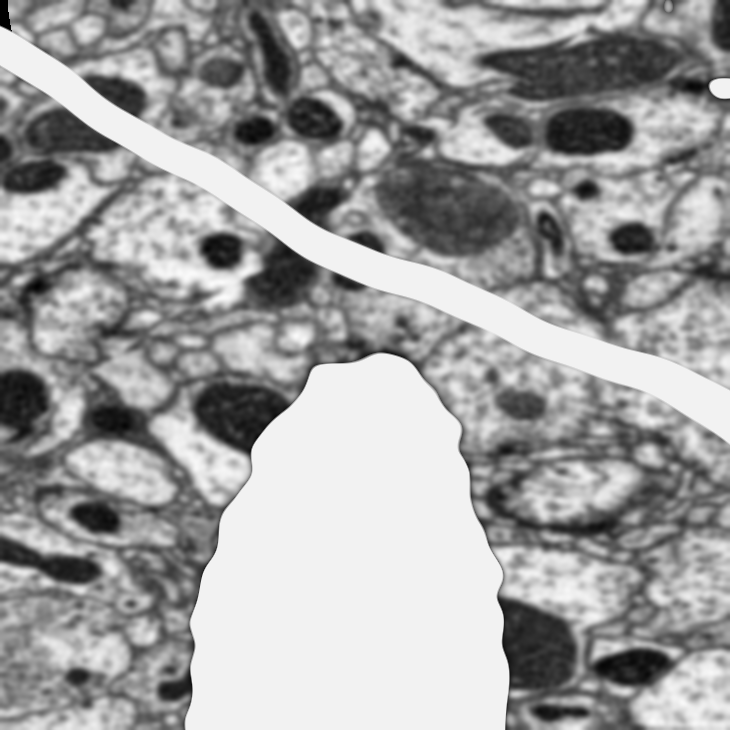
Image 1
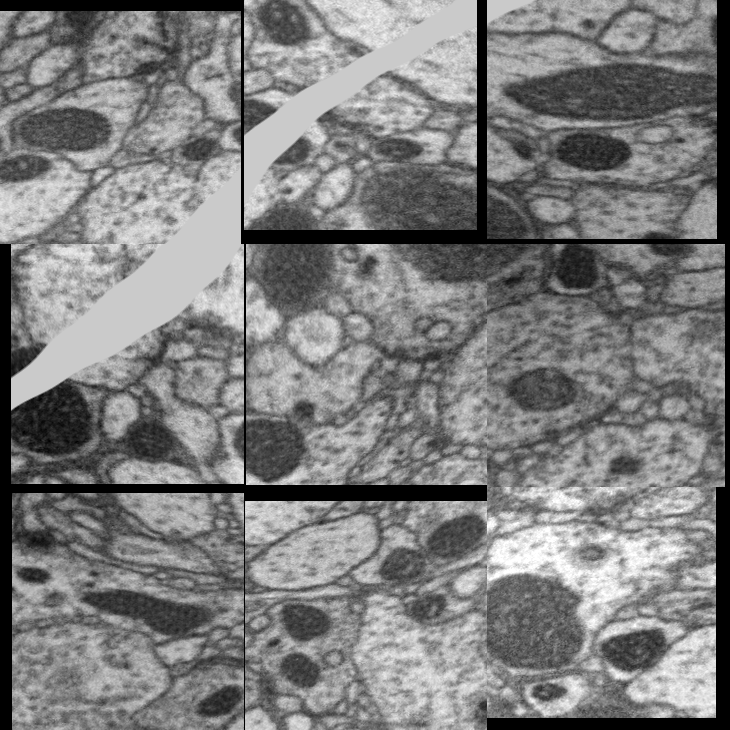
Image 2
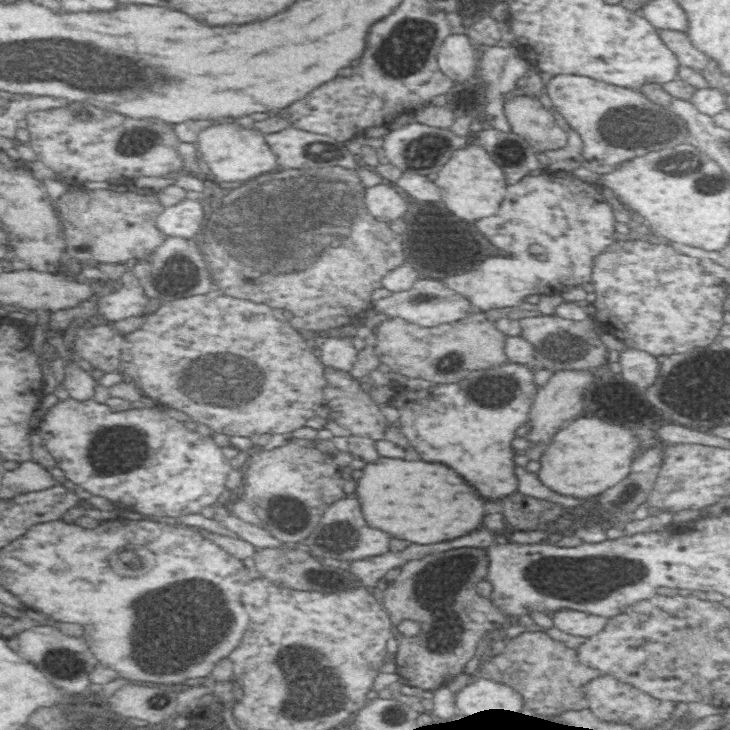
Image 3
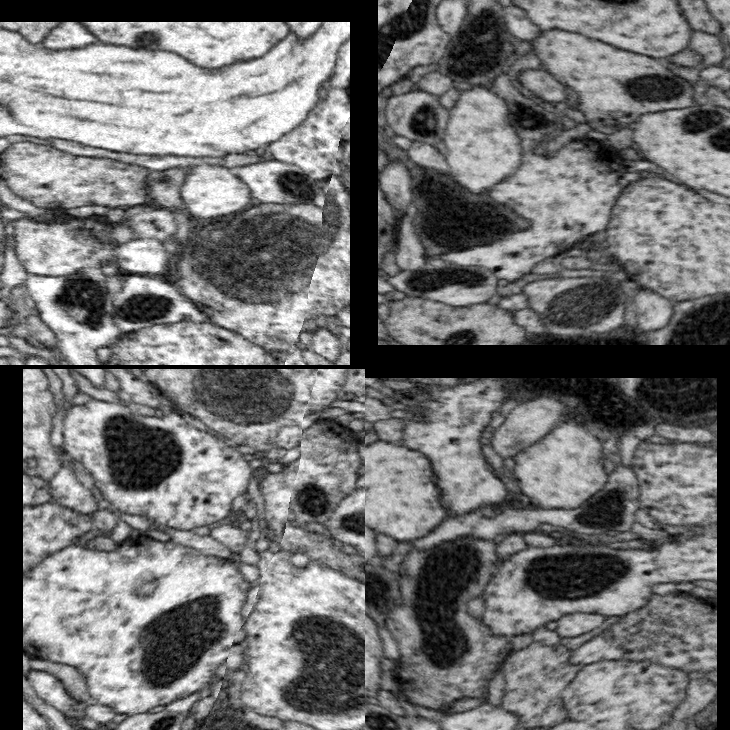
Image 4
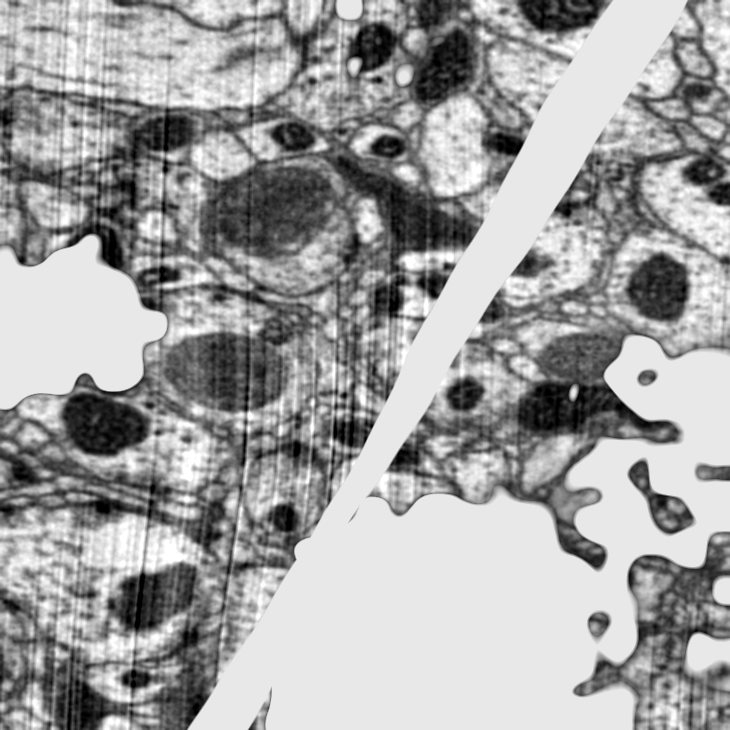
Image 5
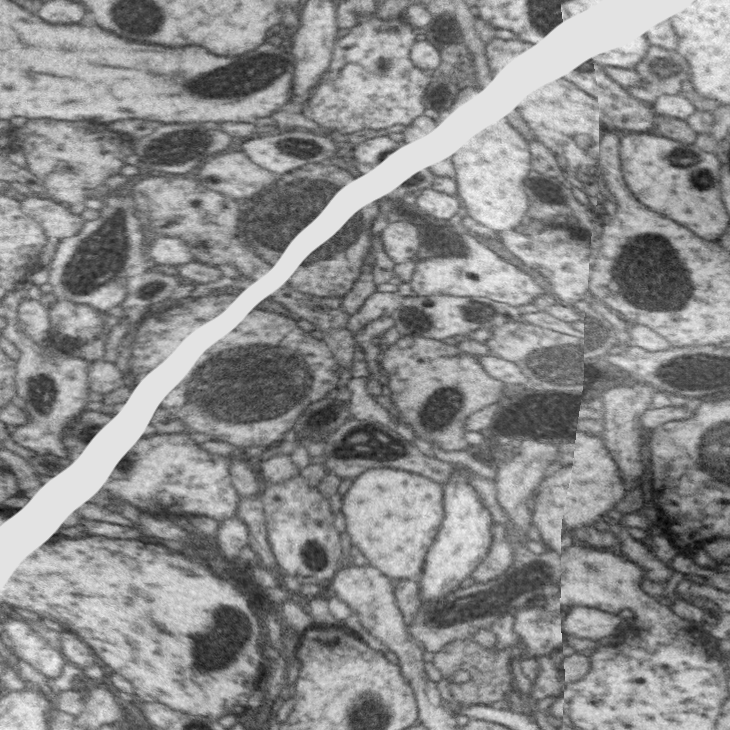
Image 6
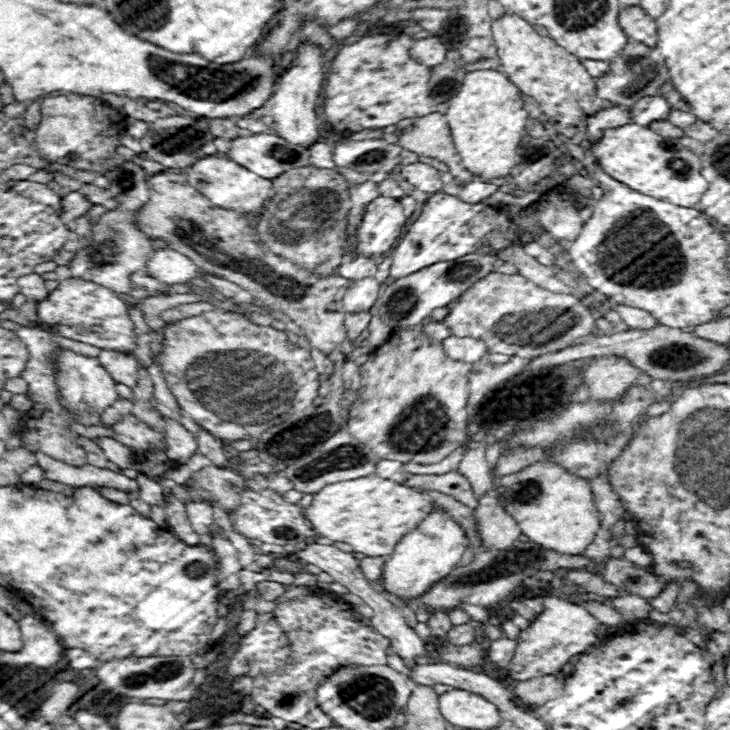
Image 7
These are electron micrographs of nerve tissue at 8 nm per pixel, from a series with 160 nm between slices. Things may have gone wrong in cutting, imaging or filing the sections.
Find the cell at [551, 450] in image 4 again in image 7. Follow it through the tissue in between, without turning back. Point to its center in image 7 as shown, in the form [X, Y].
[554, 510]

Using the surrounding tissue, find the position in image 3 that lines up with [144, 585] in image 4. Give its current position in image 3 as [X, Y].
[132, 559]

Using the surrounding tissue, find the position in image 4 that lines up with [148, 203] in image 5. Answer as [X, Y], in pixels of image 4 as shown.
[132, 241]

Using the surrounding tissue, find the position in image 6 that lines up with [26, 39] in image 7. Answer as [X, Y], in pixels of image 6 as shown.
[8, 63]

